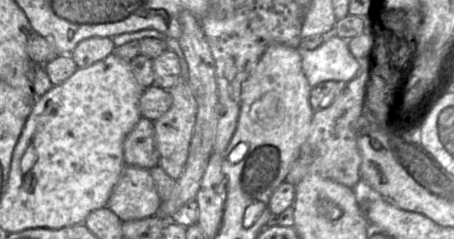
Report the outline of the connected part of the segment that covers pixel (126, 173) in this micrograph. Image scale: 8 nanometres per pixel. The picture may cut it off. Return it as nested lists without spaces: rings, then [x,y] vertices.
[[[125,165],[107,207],[125,222],[158,215],[161,201],[150,171]]]

